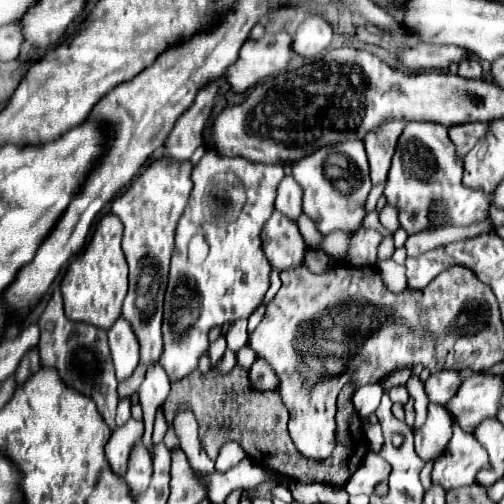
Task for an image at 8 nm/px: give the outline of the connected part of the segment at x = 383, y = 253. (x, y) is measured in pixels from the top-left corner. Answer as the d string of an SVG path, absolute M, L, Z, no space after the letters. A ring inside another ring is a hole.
M386 236L378 248L378 260L388 260L392 258L394 254L394 242L392 242L392 236Z

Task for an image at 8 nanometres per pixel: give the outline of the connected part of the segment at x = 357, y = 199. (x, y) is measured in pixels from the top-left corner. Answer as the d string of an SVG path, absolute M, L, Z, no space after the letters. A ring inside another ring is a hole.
M362 142L324 146L316 150L316 154L310 154L308 158L296 162L296 166L292 166L292 172L294 172L294 180L304 190L302 210L306 216L310 216L316 222L316 228L322 236L328 236L334 230L344 230L354 234L362 226L362 220L366 216L364 204L372 188L366 150Z

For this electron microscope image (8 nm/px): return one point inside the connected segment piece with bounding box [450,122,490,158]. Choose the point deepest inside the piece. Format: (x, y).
(466, 135)

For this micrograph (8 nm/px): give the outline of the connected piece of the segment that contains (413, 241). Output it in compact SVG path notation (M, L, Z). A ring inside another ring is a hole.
M490 219L467 227L447 226L436 230L424 230L410 235L404 247L406 248L408 257L417 257L436 247L461 241L493 230L494 227Z

